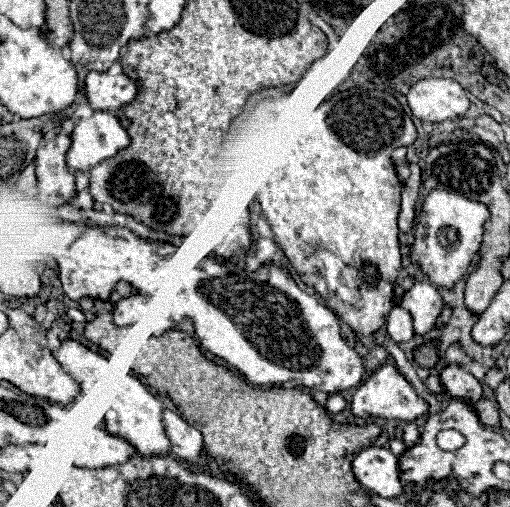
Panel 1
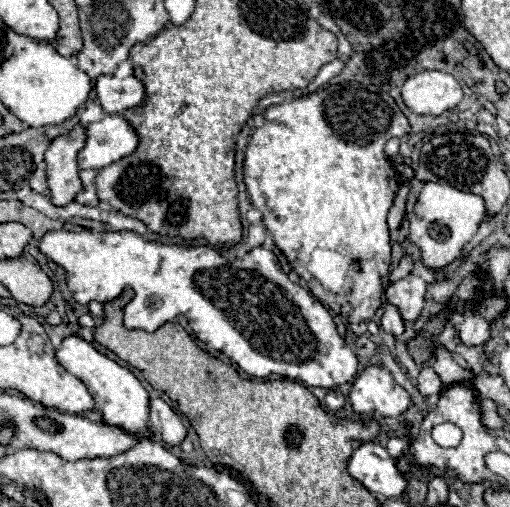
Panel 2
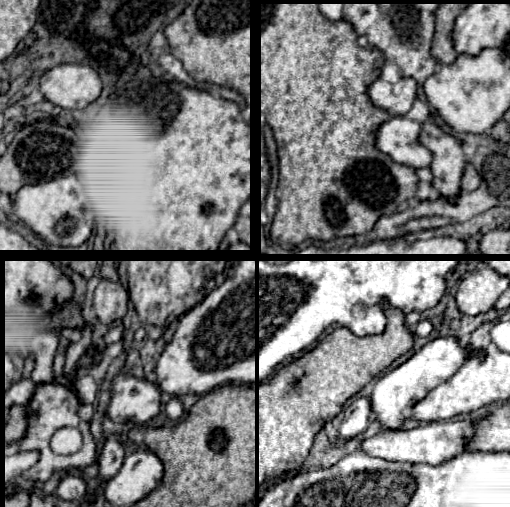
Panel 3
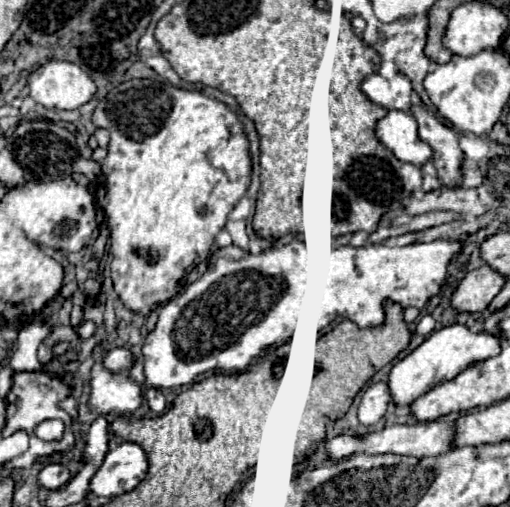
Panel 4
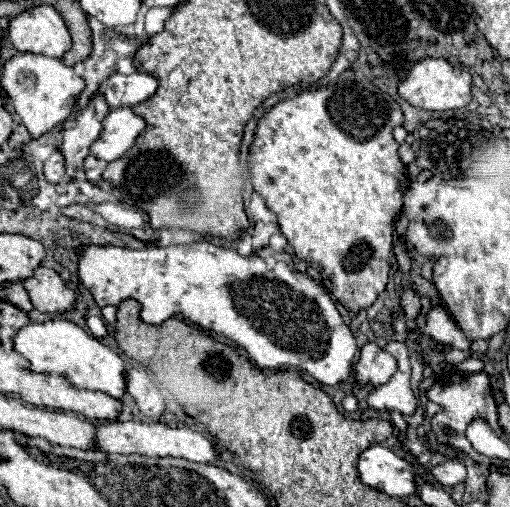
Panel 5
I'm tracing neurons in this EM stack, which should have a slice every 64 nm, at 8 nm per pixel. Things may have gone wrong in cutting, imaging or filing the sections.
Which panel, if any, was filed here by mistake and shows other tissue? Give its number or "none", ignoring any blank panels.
none

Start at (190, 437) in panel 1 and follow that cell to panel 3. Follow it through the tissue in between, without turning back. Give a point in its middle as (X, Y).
(356, 417)

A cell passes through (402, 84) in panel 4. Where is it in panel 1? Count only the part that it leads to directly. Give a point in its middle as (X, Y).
(105, 92)

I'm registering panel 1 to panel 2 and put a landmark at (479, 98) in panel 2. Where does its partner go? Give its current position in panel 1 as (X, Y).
(485, 102)

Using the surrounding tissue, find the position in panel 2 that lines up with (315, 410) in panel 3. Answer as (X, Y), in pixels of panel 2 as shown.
(198, 403)

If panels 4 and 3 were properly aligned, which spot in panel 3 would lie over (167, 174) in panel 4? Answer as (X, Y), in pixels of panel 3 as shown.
(170, 171)

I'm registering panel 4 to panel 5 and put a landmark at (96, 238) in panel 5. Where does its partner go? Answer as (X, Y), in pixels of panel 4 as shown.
(425, 240)

